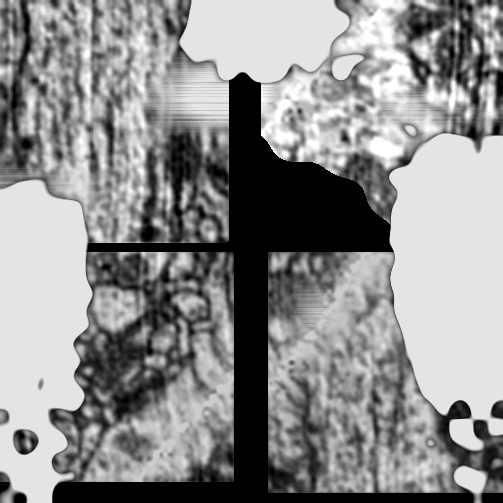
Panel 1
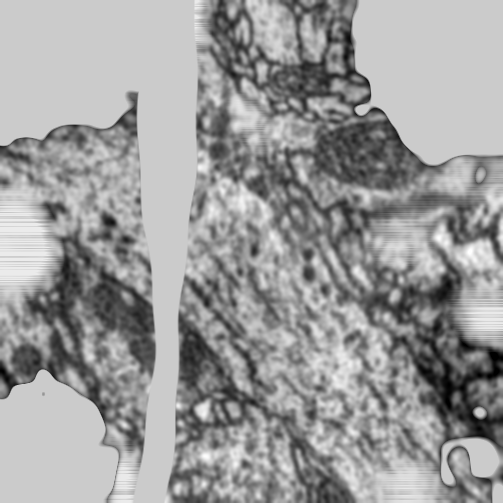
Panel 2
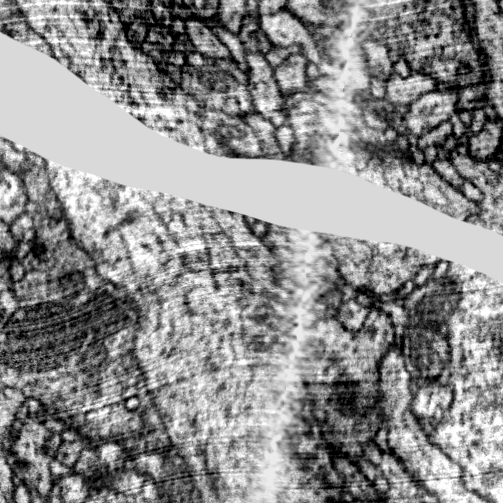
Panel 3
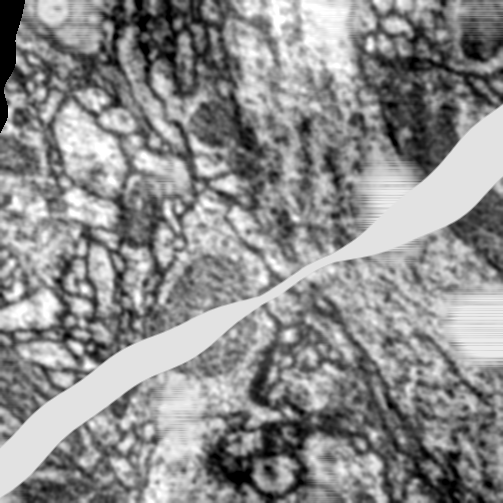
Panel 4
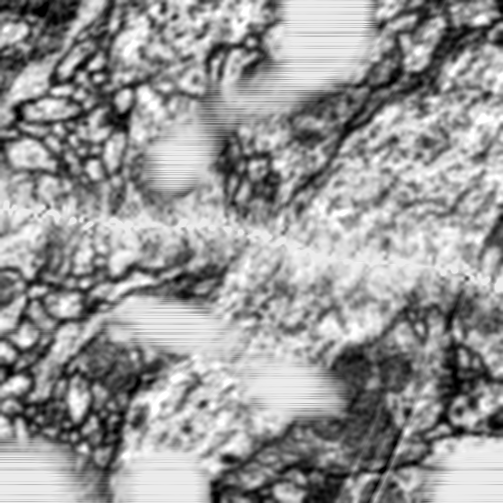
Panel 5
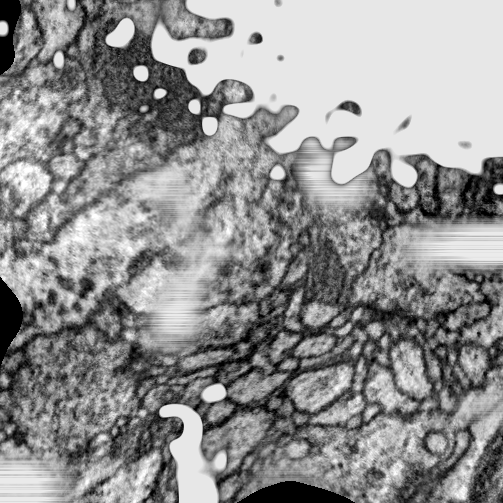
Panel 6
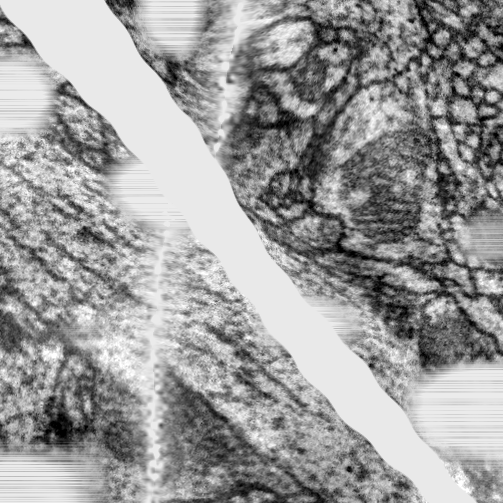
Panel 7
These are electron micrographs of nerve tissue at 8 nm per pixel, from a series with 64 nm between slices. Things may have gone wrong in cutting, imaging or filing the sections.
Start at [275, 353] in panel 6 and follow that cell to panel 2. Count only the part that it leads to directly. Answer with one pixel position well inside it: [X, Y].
[261, 75]

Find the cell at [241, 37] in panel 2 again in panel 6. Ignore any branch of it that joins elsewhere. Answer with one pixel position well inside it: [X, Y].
[250, 389]

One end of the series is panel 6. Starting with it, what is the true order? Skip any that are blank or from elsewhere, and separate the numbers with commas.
6, 3, 1, 5, 7, 4, 2

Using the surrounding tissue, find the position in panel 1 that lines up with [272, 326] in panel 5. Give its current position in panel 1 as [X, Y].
[375, 405]

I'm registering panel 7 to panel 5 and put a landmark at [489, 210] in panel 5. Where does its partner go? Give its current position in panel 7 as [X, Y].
[25, 272]

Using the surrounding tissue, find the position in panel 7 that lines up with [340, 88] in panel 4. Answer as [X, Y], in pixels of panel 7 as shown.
[304, 447]

